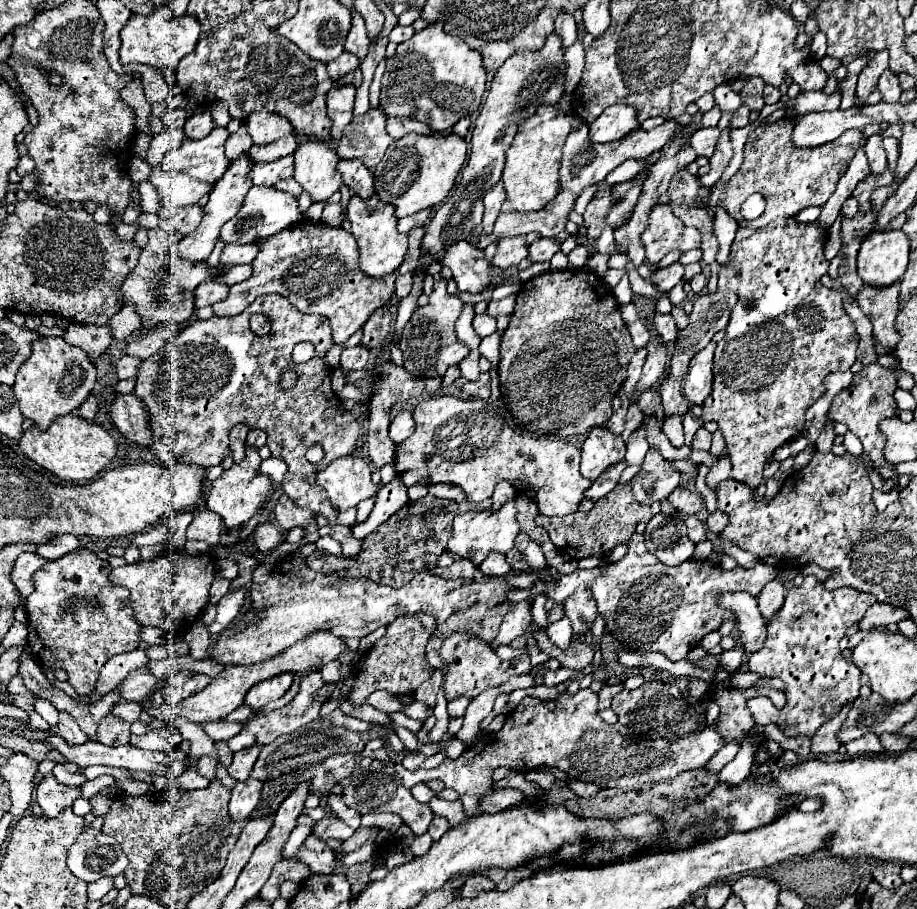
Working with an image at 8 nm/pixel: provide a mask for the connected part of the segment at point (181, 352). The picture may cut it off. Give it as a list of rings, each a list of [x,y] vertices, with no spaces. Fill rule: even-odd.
[[[261,295],[244,313],[236,317],[212,317],[208,321],[196,319],[194,323],[188,323],[184,331],[180,331],[178,337],[168,341],[164,347],[160,347],[158,353],[154,353],[140,365],[136,373],[134,393],[144,401],[146,411],[150,415],[150,427],[154,433],[152,449],[160,457],[160,461],[162,461],[162,451],[166,449],[166,451],[176,453],[184,463],[192,463],[200,467],[214,467],[232,455],[228,433],[234,425],[244,423],[252,429],[266,431],[268,433],[266,445],[270,447],[272,457],[282,459],[290,469],[290,475],[286,475],[282,481],[284,493],[298,507],[308,507],[316,513],[322,513],[328,519],[328,527],[332,529],[330,537],[342,545],[344,555],[354,557],[360,551],[360,541],[352,535],[348,527],[336,523],[338,511],[332,505],[328,505],[328,495],[324,495],[324,489],[316,483],[316,475],[324,467],[328,467],[328,463],[332,463],[338,457],[354,453],[358,431],[360,431],[360,425],[354,419],[354,415],[336,405],[334,391],[330,389],[330,369],[326,367],[324,357],[332,345],[334,345],[332,333],[330,333],[330,325],[326,317],[304,315],[282,295]],[[255,313],[262,313],[272,323],[270,333],[264,337],[254,335],[252,329],[248,327],[250,315]],[[298,341],[310,341],[316,347],[316,355],[308,363],[302,363],[302,365],[292,363],[292,349]],[[288,369],[294,369],[294,373],[298,375],[294,389],[280,387],[282,373]],[[314,443],[322,445],[326,453],[322,463],[316,463],[316,465],[308,463],[304,457],[306,449]]]

